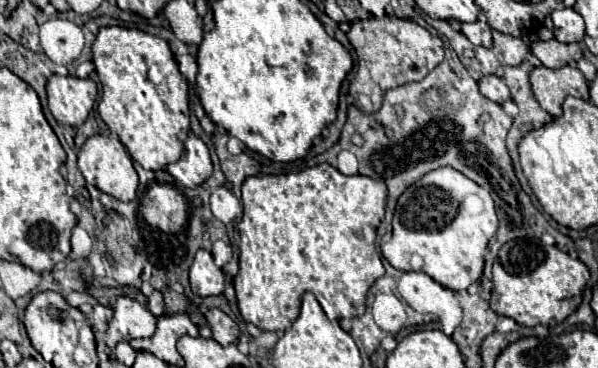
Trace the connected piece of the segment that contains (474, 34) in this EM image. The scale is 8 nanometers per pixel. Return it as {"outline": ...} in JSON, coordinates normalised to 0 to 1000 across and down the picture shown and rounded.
{"outline":[[[813,54],[773,65],[773,92],[796,125],[819,125],[823,120],[823,87],[816,87]]]}

